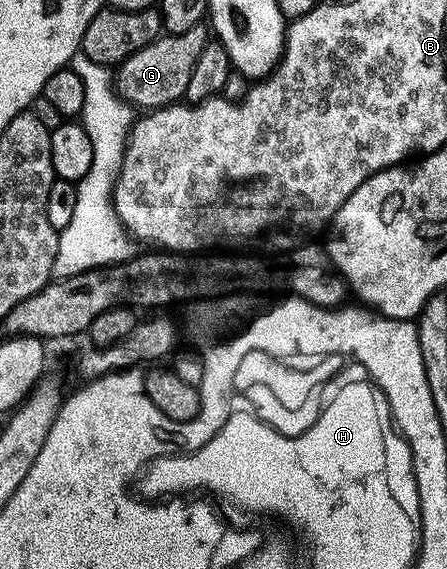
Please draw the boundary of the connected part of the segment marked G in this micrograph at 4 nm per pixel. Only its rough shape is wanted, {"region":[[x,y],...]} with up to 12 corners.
{"region":[[205,25],[163,33],[118,63],[134,108],[177,103],[207,44]]}

